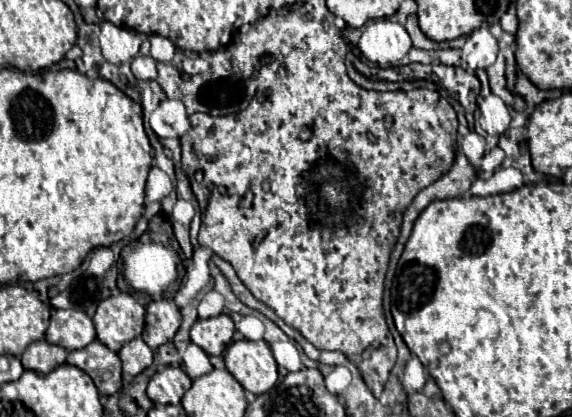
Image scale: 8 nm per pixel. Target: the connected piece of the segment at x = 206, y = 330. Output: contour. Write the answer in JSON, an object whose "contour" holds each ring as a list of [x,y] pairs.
{"contour":[[[228,314],[196,320],[196,324],[190,330],[192,342],[212,356],[220,356],[232,342],[232,336],[234,336],[234,322]]]}

